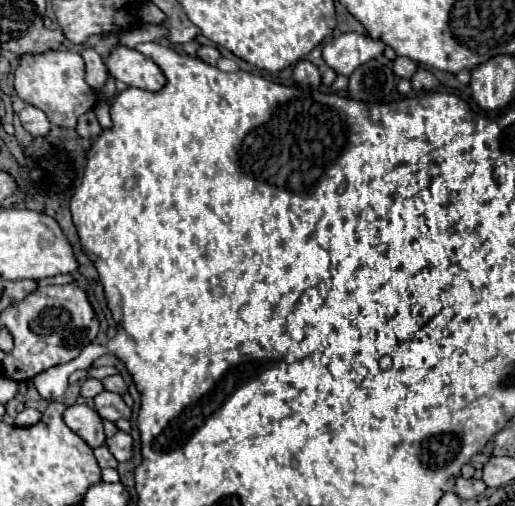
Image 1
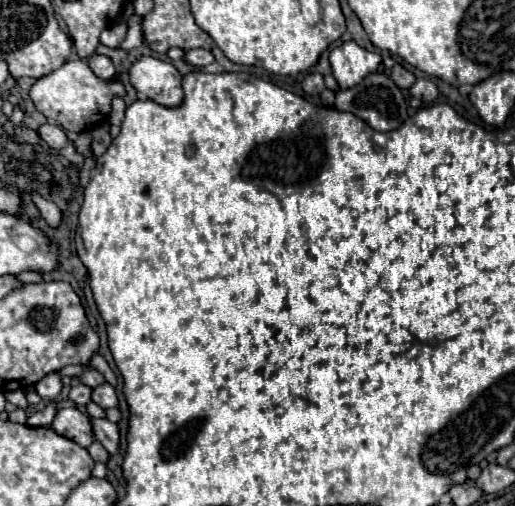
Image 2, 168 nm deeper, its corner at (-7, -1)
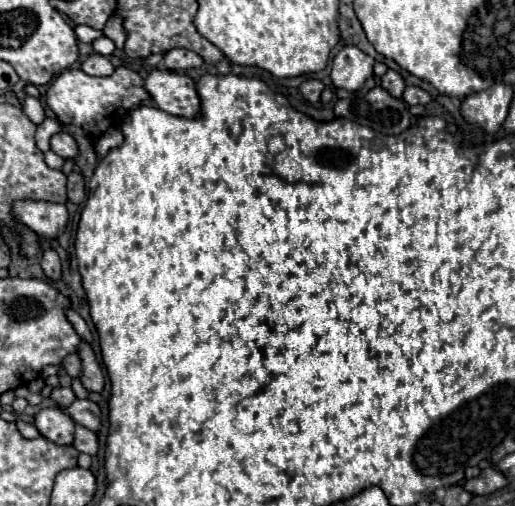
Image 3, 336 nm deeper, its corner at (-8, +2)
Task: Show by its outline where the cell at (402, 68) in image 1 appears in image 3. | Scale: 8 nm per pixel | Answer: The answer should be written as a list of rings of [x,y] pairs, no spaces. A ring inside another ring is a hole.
[[[387,70],[387,74],[381,78],[381,86],[395,98],[401,98],[405,90],[405,80],[397,70]]]

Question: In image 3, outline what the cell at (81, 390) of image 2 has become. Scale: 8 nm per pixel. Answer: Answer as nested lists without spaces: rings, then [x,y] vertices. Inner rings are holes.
[[[53,388],[51,398],[61,406],[61,408],[69,408],[71,400],[75,400],[75,392],[71,388]]]

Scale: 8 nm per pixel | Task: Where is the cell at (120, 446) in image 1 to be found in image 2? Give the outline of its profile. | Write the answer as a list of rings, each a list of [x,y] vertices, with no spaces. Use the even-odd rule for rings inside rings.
[[[90,417],[90,423],[92,423],[94,437],[104,445],[104,449],[110,455],[114,455],[118,451],[118,441],[120,441],[116,423],[110,423],[108,419],[94,419],[94,417]]]

